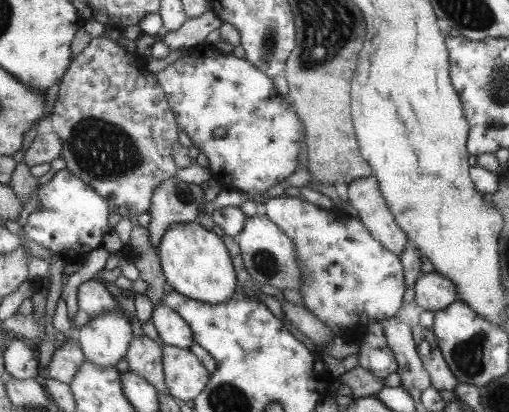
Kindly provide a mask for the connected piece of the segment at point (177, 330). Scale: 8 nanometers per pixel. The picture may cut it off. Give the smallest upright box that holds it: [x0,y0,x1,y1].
[151,301,194,349]

